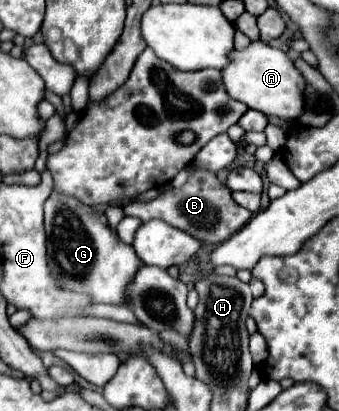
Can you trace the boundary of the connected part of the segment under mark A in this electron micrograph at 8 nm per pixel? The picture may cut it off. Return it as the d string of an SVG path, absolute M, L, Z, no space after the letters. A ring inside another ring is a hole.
M263 41L249 43L249 47L229 53L229 63L221 69L221 81L231 99L245 103L249 109L257 109L265 115L281 119L297 119L303 113L303 77L295 69L293 61L275 47Z

